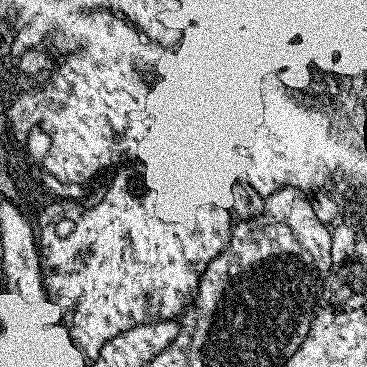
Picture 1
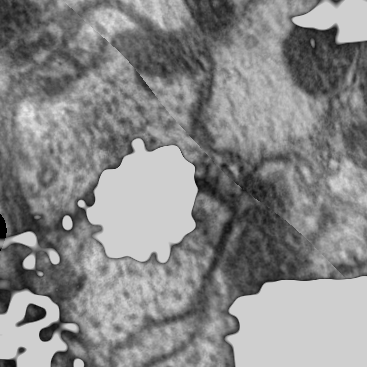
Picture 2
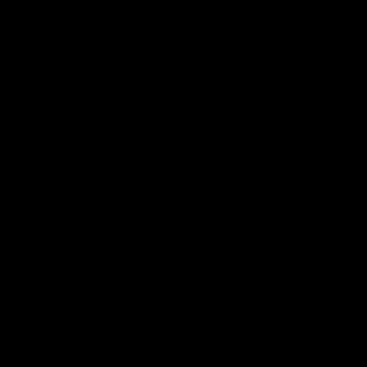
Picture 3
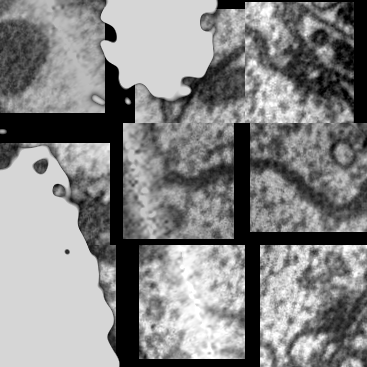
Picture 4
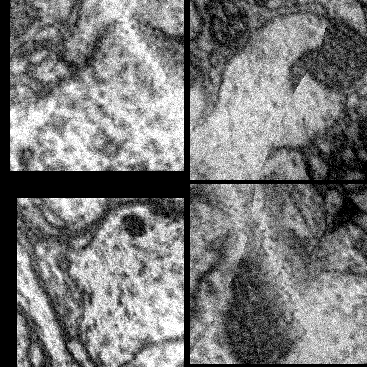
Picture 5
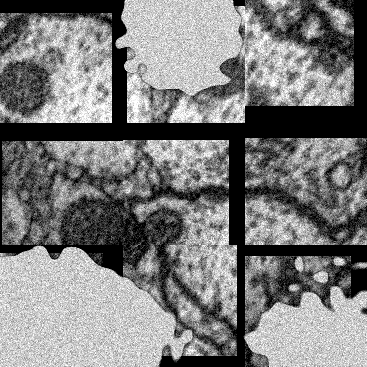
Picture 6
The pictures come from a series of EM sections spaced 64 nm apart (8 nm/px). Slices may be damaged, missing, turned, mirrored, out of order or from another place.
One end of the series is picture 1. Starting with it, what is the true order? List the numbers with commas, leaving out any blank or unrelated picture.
1, 5, 2, 4, 6

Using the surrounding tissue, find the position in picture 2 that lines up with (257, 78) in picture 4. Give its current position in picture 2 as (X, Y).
(112, 76)

